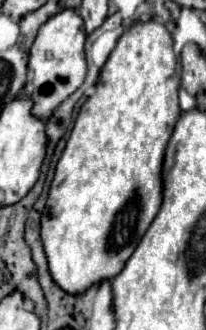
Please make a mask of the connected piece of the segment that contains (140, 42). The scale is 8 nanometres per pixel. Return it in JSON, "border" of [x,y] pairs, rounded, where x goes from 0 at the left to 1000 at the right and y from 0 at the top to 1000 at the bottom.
{"border":[[[752,61],[655,67],[568,121],[558,152],[529,164],[490,224],[481,224],[481,248],[471,248],[461,285],[432,291],[422,309],[383,333],[383,352],[374,352],[364,382],[354,382],[354,400],[345,400],[345,412],[325,424],[325,442],[316,442],[316,455],[306,455],[286,491],[277,491],[267,539],[248,552],[228,624],[218,624],[218,642],[209,642],[209,661],[199,661],[199,727],[209,727],[209,752],[218,752],[218,770],[228,770],[228,788],[238,788],[238,824],[248,824],[257,848],[335,891],[393,891],[442,861],[568,836],[597,818],[607,794],[626,788],[626,770],[646,770],[665,733],[684,727],[684,715],[723,691],[723,673],[743,673],[743,661],[762,655],[762,636],[782,624],[782,515],[791,515],[791,485],[801,485],[801,448],[811,448],[811,430],[830,418],[840,382],[850,382],[850,370],[859,370],[859,358],[879,345],[869,297],[859,297],[879,242],[869,242],[869,230],[850,230],[850,206],[859,206],[859,170],[840,158],[840,115],[830,115],[820,91],[801,85],[801,73],[752,67]]]}

